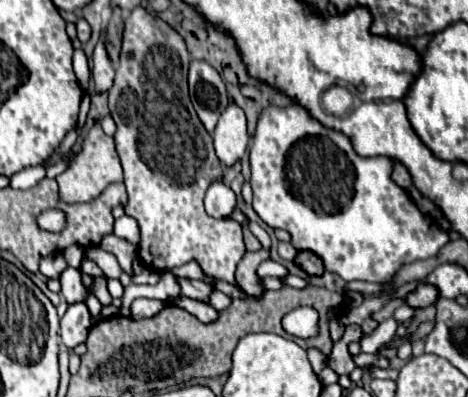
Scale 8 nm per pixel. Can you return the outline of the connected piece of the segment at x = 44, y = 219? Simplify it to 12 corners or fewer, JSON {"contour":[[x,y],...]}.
{"contour":[[50,209],[37,223],[46,231],[58,233],[66,226],[66,216]]}

